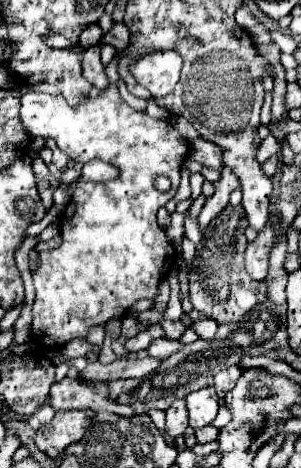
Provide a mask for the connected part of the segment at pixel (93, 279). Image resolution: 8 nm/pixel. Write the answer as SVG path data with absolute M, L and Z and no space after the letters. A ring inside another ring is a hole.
M115 84L101 90L97 98L85 98L79 106L69 106L63 96L27 90L21 94L21 122L29 136L55 140L55 144L73 160L87 162L99 158L121 170L119 178L111 182L77 182L61 220L61 246L39 252L39 266L33 272L37 292L33 302L33 340L47 348L61 348L73 338L85 338L91 326L105 324L111 318L121 318L137 300L151 300L157 294L157 284L167 278L175 264L177 252L167 240L163 228L157 224L155 214L157 208L165 206L177 192L179 170L189 154L189 142L171 122L153 120L147 112L133 110L121 98ZM157 176L167 176L171 180L169 192L159 192L155 188Z

